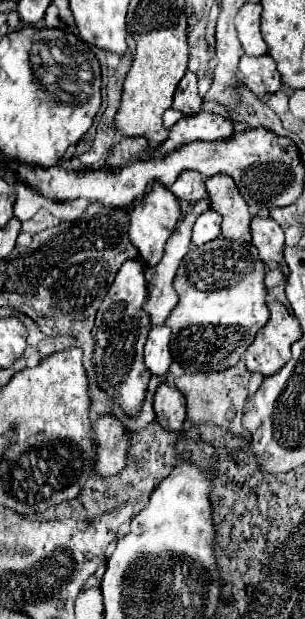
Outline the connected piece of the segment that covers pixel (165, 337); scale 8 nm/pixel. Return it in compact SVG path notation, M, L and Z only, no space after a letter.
M153 325L145 343L145 365L153 375L165 375L171 365L171 329L163 325Z

